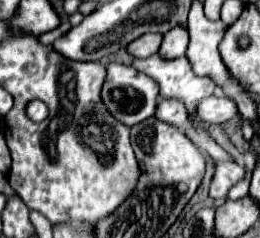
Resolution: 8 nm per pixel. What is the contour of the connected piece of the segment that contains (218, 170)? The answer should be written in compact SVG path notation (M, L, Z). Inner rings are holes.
M214 162L214 176L210 182L210 198L226 198L228 190L244 176L244 166L238 162Z

